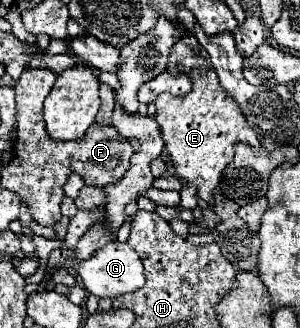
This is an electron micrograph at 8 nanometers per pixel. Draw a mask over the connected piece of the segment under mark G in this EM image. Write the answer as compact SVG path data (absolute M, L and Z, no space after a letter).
M119 240L109 242L101 250L97 250L89 260L79 264L79 276L83 280L83 286L89 294L97 298L117 298L127 292L137 292L145 284L143 276L143 264L135 250L131 250L129 244L121 244Z

